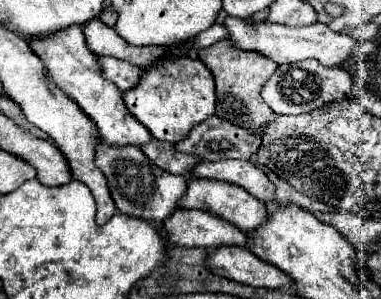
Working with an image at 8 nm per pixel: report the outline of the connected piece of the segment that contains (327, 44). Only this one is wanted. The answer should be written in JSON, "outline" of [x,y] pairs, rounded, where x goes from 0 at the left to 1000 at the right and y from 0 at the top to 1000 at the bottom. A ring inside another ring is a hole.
{"outline":[[[598,54],[588,67],[588,87],[604,107],[604,134],[614,140],[619,161],[688,174],[693,187],[714,194],[730,214],[824,194],[850,221],[892,221],[924,181],[924,167],[940,154],[940,140],[929,127],[919,127],[908,114],[871,107],[856,80],[840,80],[840,74],[829,74],[824,87],[803,87],[803,94],[756,94],[756,87],[677,74],[677,67],[667,80],[672,87],[656,94],[656,87],[646,87],[646,74],[635,60],[614,60],[614,54]]]}

